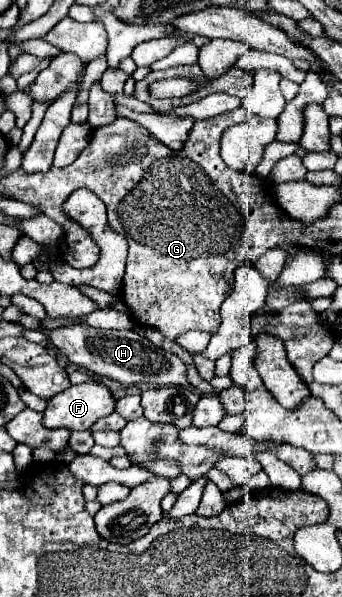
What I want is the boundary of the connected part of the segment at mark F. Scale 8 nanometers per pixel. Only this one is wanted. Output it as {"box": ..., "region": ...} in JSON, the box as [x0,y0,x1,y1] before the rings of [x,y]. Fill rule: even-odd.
{"box":[43,382,115,430],"region":[[[85,382],[81,386],[69,386],[61,394],[47,400],[43,412],[45,428],[89,430],[99,418],[115,410],[115,398],[97,382]]]}

